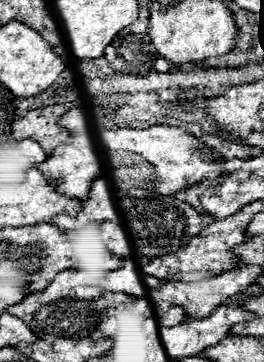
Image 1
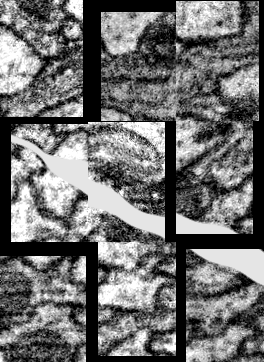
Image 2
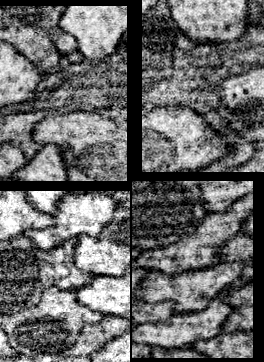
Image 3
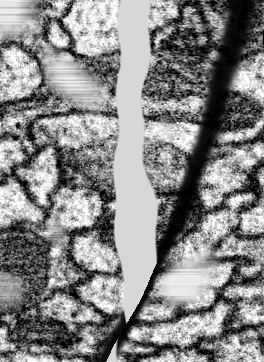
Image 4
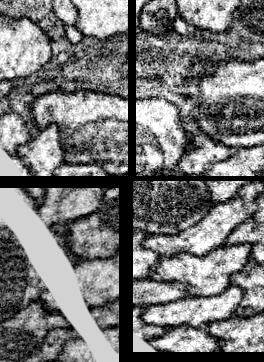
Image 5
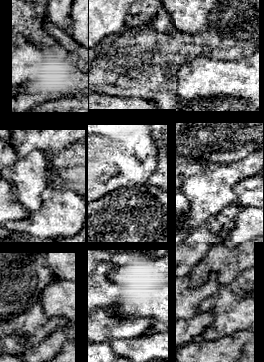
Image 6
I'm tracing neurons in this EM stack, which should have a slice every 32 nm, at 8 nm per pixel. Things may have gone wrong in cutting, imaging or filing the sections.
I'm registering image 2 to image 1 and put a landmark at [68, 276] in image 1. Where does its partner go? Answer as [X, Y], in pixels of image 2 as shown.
[47, 308]

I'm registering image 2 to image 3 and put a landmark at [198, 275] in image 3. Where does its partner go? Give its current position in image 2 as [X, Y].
[213, 299]

